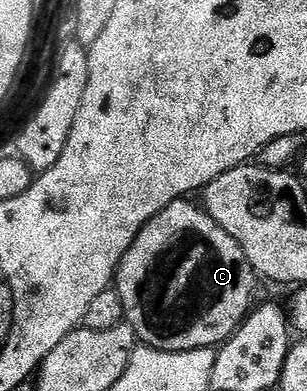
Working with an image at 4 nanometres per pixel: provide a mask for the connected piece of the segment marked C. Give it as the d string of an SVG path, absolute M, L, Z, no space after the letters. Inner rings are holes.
M182 199L171 203L150 219L117 268L115 288L119 299L123 299L125 321L137 332L138 342L151 349L178 353L220 347L249 316L254 304L255 274L239 243L235 243L200 204L192 205L191 202Z

